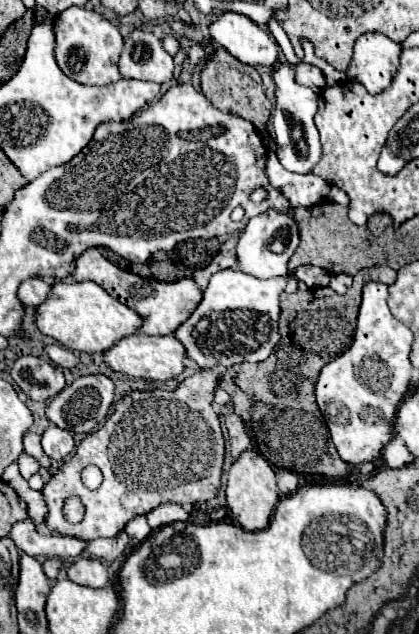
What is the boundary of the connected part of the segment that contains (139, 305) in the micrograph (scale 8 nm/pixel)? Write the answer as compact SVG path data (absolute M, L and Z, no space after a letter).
M87 248L77 258L73 278L77 282L81 282L81 280L97 282L109 296L123 302L131 310L135 310L143 318L143 324L141 324L139 332L143 332L147 336L173 334L175 328L183 320L189 318L189 314L195 310L195 306L201 300L201 290L197 288L197 284L191 278L183 278L183 280L177 280L177 282L159 282L159 280L153 280L153 278L141 278L141 276L137 276L133 272L121 270L115 264L111 264L107 258L103 258L99 254L97 248Z

